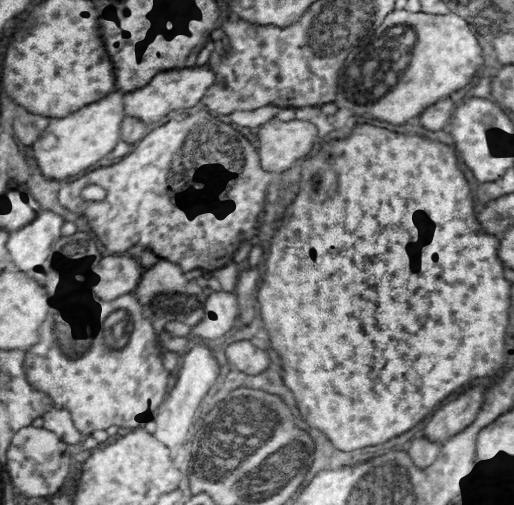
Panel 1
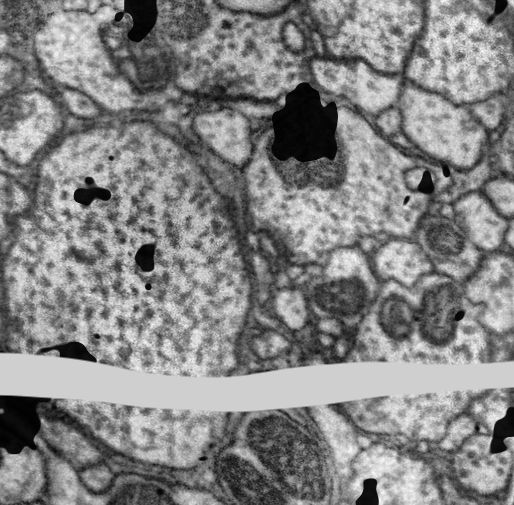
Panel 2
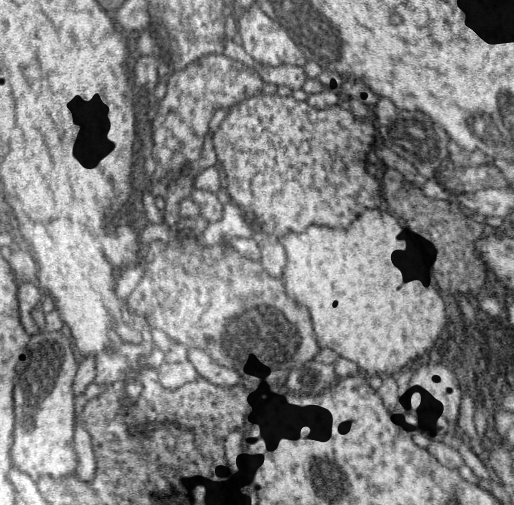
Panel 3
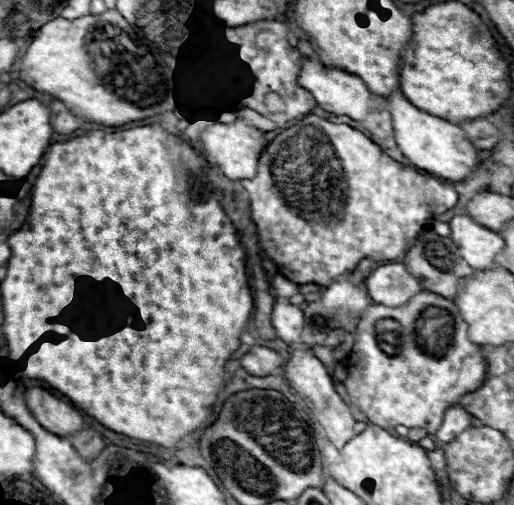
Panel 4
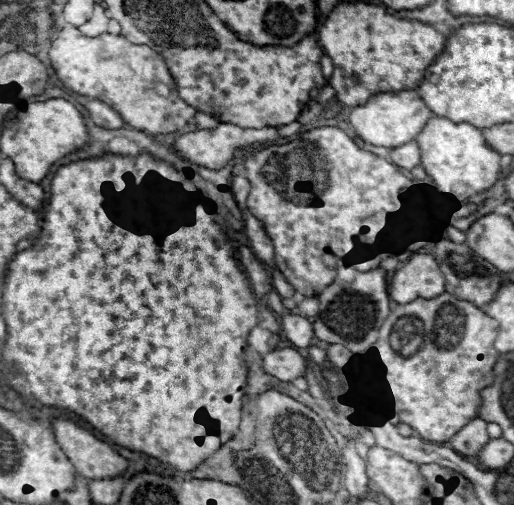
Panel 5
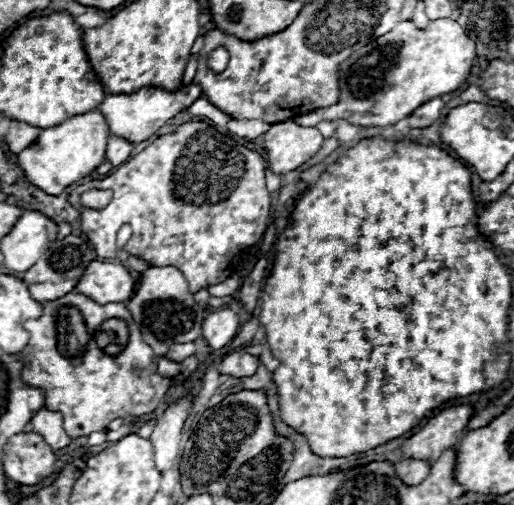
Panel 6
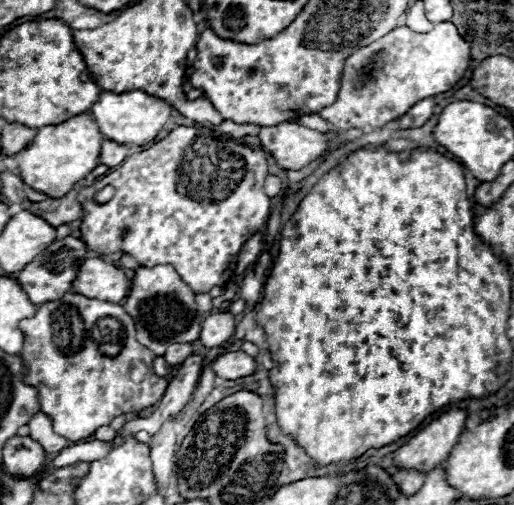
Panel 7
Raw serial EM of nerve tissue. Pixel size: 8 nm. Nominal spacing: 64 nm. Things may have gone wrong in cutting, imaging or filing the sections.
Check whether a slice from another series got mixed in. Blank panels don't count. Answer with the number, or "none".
3

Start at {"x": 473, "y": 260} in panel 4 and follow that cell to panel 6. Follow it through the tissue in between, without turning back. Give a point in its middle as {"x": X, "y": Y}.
{"x": 31, "y": 236}

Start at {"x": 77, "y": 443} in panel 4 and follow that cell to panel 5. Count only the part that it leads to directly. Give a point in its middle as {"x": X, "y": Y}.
{"x": 106, "y": 492}

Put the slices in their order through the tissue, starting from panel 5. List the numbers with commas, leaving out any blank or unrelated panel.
5, 7, 6, 2, 1, 4

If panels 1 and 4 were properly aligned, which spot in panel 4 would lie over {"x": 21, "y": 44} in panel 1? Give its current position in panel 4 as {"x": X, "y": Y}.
{"x": 493, "y": 54}

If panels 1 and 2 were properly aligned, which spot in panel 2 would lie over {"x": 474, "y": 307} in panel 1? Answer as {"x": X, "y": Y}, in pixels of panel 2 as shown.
{"x": 37, "y": 286}

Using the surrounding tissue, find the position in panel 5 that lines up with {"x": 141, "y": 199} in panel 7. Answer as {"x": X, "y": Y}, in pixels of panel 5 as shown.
{"x": 372, "y": 199}

